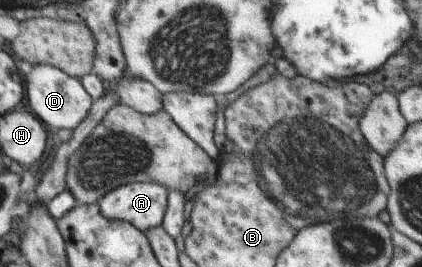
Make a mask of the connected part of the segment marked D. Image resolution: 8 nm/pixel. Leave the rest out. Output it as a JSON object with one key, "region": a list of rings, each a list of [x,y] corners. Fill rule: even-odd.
{"region":[[[49,64],[26,67],[25,87],[27,101],[33,113],[41,119],[47,129],[55,132],[61,128],[75,129],[89,113],[94,99],[85,91],[77,78],[67,75],[62,69]]]}

